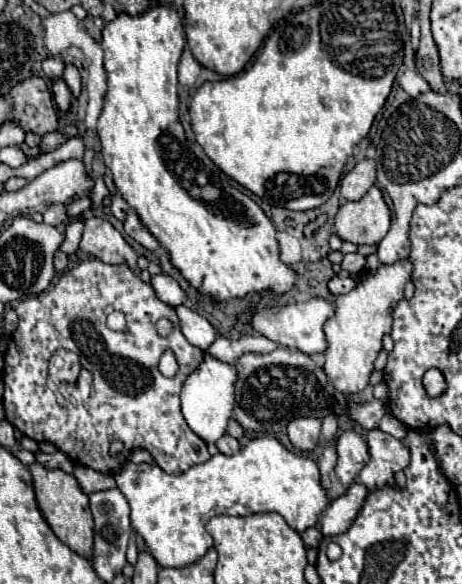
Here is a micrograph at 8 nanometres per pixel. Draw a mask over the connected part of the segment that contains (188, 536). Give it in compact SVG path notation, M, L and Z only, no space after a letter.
M257 437L237 455L213 455L209 461L189 467L179 475L167 475L157 465L131 463L115 473L117 487L131 503L131 527L143 537L147 551L161 567L187 567L199 561L213 545L205 523L213 515L279 513L289 527L305 531L329 505L327 491L319 483L319 467L311 457L295 455L275 437Z

